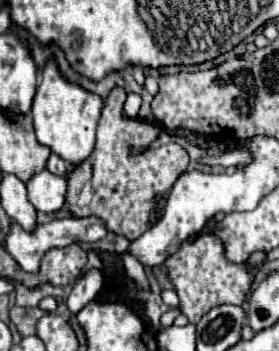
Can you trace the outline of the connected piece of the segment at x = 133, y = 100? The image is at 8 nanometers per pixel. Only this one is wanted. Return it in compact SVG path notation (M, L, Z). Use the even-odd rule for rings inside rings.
M128 92L128 98L126 98L126 102L124 102L124 110L126 110L126 114L128 114L130 118L136 118L136 116L138 116L138 110L140 110L140 104L142 104L140 94L136 94L136 92Z

